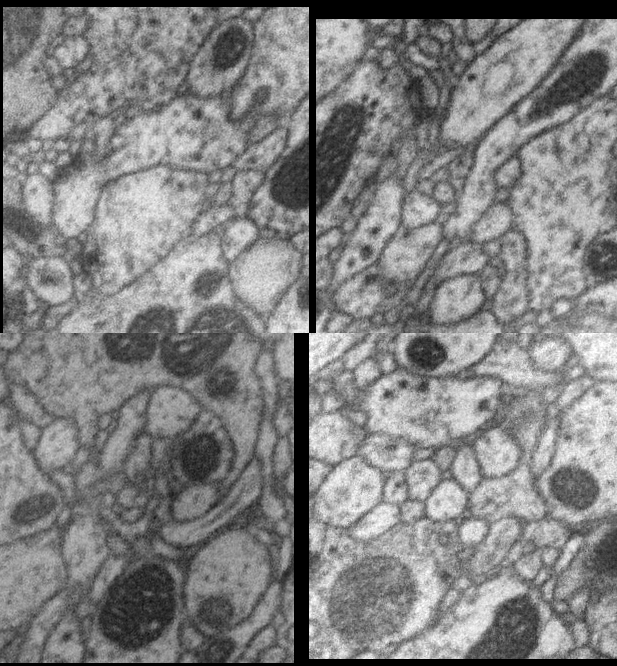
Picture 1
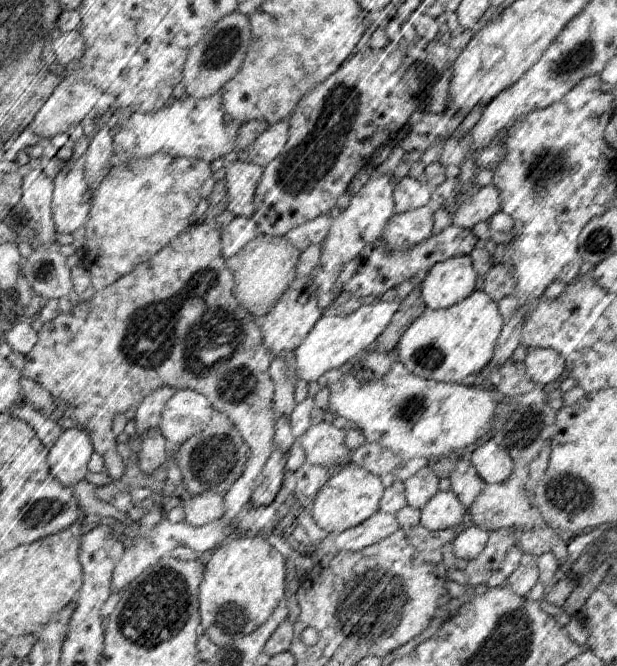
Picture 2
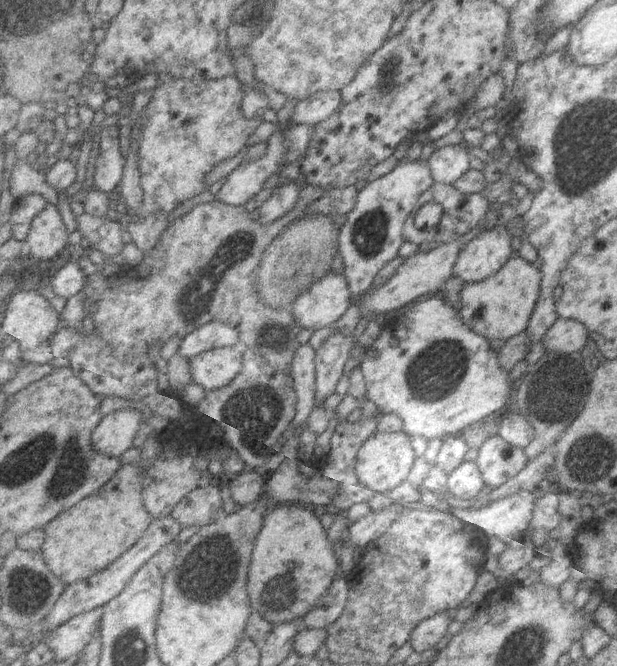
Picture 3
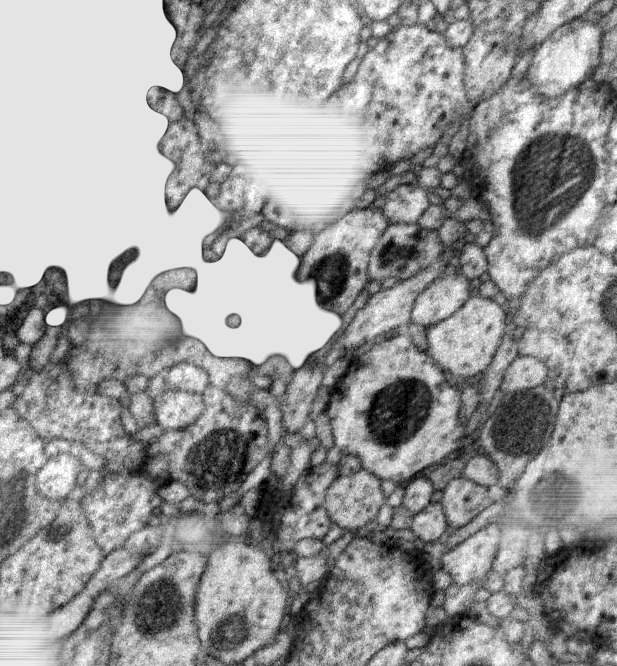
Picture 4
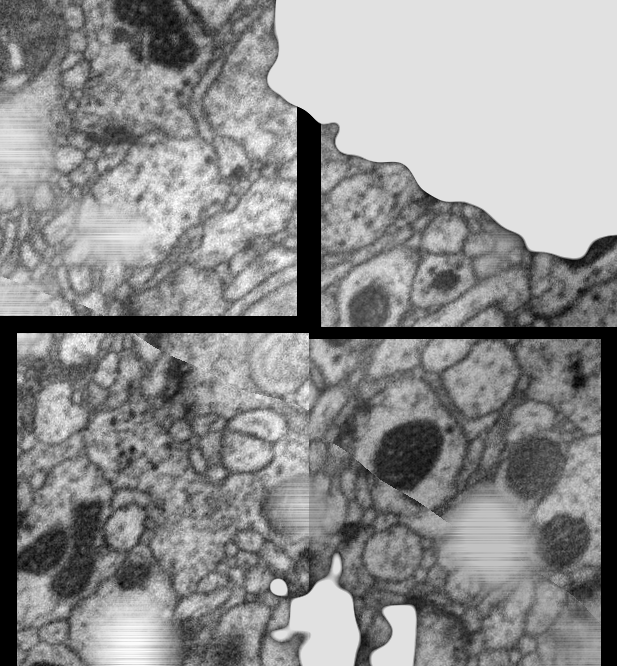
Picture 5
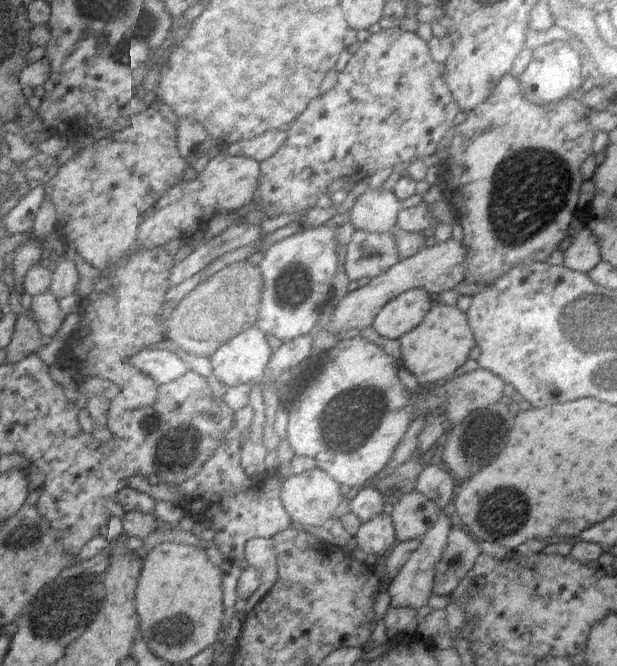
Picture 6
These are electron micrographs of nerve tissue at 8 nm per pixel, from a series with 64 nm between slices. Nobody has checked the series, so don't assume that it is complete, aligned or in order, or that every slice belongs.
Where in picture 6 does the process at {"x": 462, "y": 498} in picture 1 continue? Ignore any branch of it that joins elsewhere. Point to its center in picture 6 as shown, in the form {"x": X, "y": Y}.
{"x": 376, "y": 536}

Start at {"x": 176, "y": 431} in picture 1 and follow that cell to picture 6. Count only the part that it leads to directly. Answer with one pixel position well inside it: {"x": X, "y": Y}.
{"x": 131, "y": 389}

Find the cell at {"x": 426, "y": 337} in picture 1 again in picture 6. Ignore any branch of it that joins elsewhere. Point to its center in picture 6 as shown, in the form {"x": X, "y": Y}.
{"x": 432, "y": 354}

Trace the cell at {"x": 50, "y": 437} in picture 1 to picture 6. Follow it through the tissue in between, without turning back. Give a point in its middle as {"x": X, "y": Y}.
{"x": 9, "y": 495}

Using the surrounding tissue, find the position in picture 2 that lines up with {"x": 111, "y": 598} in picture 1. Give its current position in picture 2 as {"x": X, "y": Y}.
{"x": 126, "y": 602}

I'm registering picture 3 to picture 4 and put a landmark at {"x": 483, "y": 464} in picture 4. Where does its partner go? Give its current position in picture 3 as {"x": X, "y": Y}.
{"x": 517, "y": 427}

